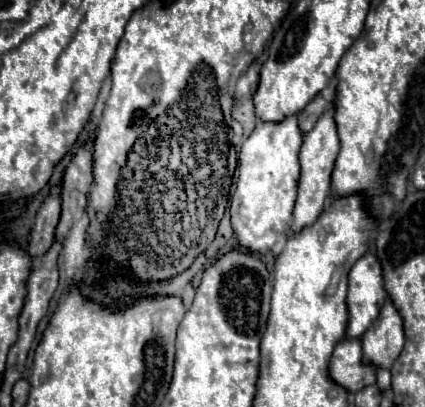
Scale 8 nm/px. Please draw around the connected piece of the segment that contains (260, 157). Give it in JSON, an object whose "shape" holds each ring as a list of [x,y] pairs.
{"shape":[[[286,117],[282,123],[256,123],[254,133],[240,149],[236,189],[230,199],[230,223],[238,245],[250,253],[268,253],[288,231],[300,175],[300,145],[302,133],[296,117]]]}

